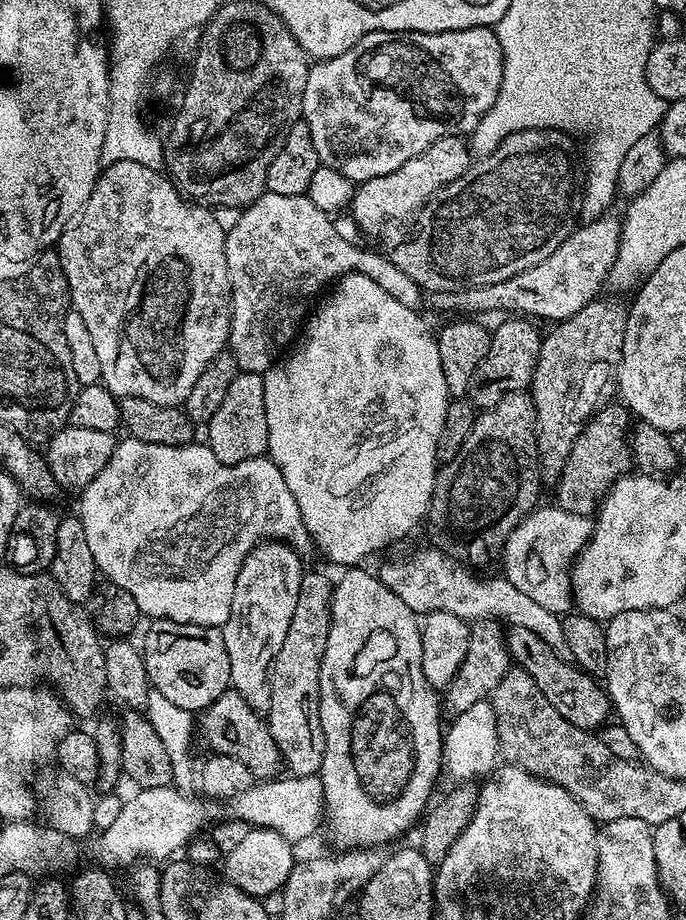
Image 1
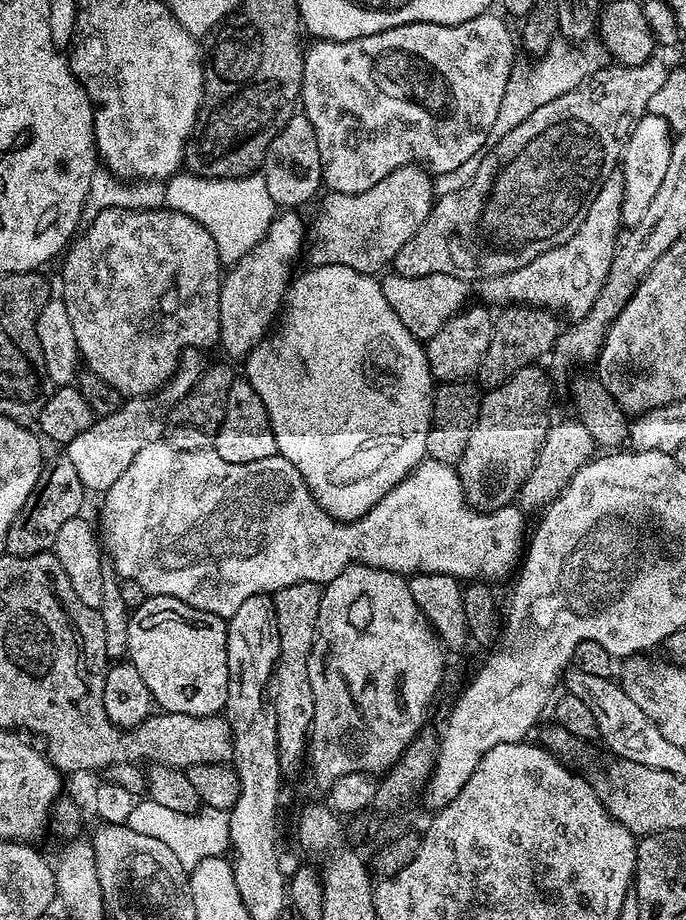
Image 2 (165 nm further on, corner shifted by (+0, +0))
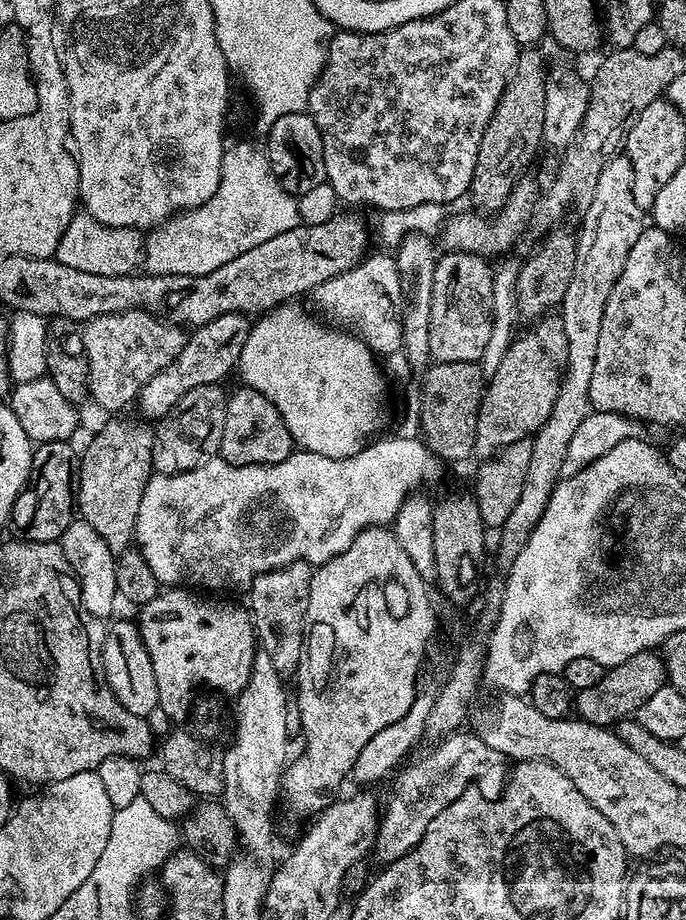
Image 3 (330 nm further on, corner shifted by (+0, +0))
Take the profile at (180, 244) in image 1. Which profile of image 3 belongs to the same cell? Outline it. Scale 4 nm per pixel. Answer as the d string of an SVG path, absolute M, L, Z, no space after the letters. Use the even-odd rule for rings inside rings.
M130 308L126 312L114 312L109 316L96 316L83 325L84 352L88 355L88 391L91 399L108 414L116 414L119 408L139 397L141 390L182 350L186 343L183 327L167 323L149 312Z

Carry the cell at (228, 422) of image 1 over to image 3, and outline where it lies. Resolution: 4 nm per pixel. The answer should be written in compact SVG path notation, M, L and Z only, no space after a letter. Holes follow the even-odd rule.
M240 386L236 393L228 396L226 406L226 426L222 429L222 446L219 459L230 462L234 466L250 466L251 464L273 464L282 462L294 450L294 441L290 430L286 428L286 422L282 420L282 414L278 412L278 406L266 398L266 394L258 394L258 390L247 386Z

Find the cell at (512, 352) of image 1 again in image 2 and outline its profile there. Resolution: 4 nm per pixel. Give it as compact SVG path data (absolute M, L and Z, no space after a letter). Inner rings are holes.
M527 304L501 307L492 322L490 347L486 350L486 358L478 373L479 383L496 388L518 370L533 367L547 352L551 353L555 349L561 331L561 321L545 308L534 308Z

